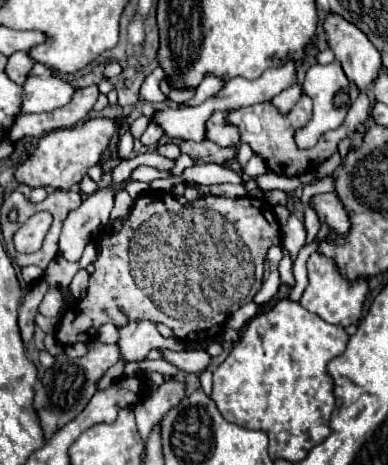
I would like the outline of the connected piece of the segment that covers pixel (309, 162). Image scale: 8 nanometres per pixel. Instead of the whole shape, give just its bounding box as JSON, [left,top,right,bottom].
[227,93,371,177]

